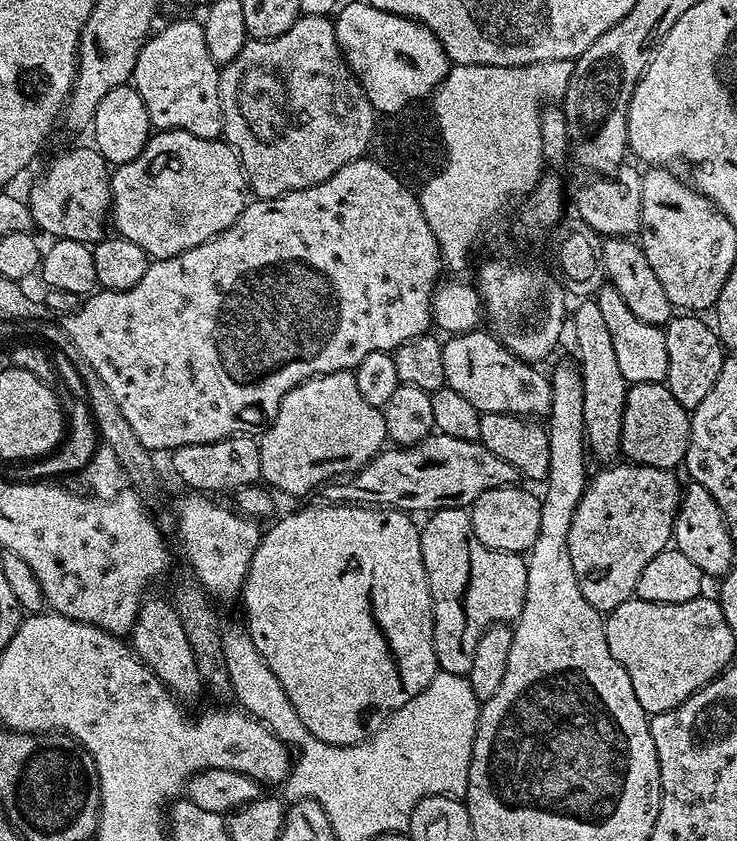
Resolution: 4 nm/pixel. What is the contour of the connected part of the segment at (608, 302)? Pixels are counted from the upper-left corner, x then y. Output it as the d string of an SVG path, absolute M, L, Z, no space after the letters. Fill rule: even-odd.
M605 283L599 288L594 297L598 308L602 310L607 331L610 333L611 345L614 346L615 357L622 370L622 376L628 386L633 384L664 384L668 378L670 361L666 355L666 334L659 324L642 322L626 306L622 294L613 284Z

